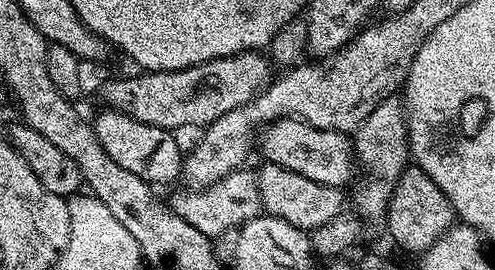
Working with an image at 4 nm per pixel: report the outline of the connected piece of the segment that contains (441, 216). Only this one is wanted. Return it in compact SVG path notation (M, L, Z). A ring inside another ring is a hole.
M406 166L394 186L389 211L383 220L385 224L389 223L389 232L397 239L399 247L420 254L436 244L440 236L453 227L455 213L447 194L443 194L443 190L439 190L439 186L431 182L431 178L422 168Z

